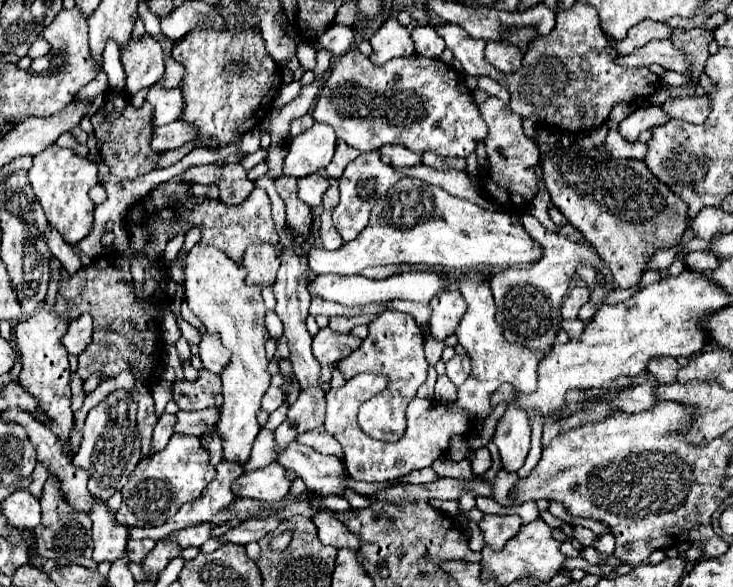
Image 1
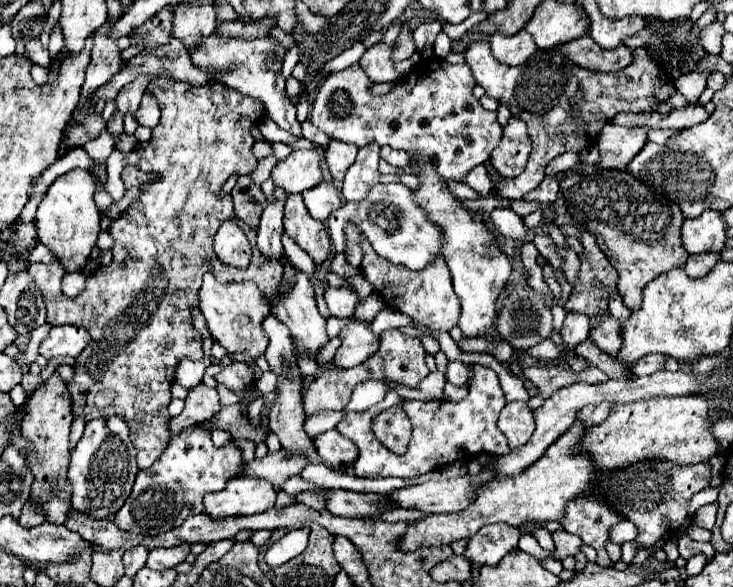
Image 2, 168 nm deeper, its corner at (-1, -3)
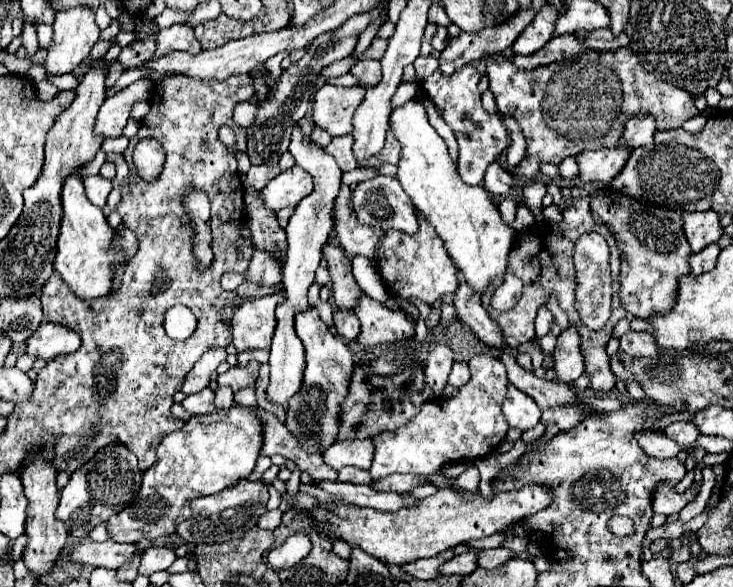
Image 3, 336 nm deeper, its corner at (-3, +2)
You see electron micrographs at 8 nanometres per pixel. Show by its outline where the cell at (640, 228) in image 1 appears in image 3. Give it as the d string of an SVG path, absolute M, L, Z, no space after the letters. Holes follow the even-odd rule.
M608 186L592 192L592 212L600 216L598 224L606 224L620 248L620 300L630 318L650 320L654 314L666 314L676 302L676 286L680 276L690 274L688 258L692 254L684 230L682 216L676 210L644 206L626 196L614 194Z

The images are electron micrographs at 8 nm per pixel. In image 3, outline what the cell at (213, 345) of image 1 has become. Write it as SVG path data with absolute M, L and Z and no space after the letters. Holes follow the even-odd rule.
M250 362L246 368L230 368L228 372L218 376L218 384L220 386L230 386L234 392L246 388L246 386L254 386L256 378L258 378L258 362Z

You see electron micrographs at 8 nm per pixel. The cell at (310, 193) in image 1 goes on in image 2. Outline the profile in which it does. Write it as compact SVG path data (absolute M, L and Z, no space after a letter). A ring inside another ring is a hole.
M328 181L318 183L318 187L310 187L310 191L302 193L302 197L304 197L304 203L306 203L310 215L320 221L326 221L328 215L342 205L336 185L328 183Z

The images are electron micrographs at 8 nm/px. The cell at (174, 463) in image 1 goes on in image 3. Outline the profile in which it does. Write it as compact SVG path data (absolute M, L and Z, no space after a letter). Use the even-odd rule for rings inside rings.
M232 404L230 410L214 410L212 414L202 414L202 416L192 416L190 422L184 424L182 430L172 432L162 438L158 446L158 460L152 468L144 472L142 488L136 496L136 502L130 504L126 510L120 514L114 514L106 526L108 526L108 536L114 542L140 542L144 538L156 540L160 536L174 534L176 526L192 514L190 502L198 496L210 496L218 494L226 488L232 488L240 478L248 478L248 474L254 470L256 460L262 450L262 420L258 418L254 408L242 406L242 404Z

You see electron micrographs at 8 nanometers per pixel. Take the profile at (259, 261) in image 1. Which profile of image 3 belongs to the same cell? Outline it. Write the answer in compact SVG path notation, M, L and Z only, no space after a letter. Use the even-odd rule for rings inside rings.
M312 306L296 316L296 334L306 350L306 368L298 394L288 400L286 426L294 434L294 438L298 438L300 446L306 452L324 454L324 450L336 442L336 434L340 428L340 404L348 396L348 386L354 372L354 358L342 338L334 336L328 330L328 326L320 320L318 310Z

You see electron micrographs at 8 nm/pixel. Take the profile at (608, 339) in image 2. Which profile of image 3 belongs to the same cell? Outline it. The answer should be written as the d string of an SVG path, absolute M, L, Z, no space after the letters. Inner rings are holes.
M626 332L620 338L620 350L634 356L634 358L650 358L654 354L658 354L658 346L654 342L654 338L646 332Z

